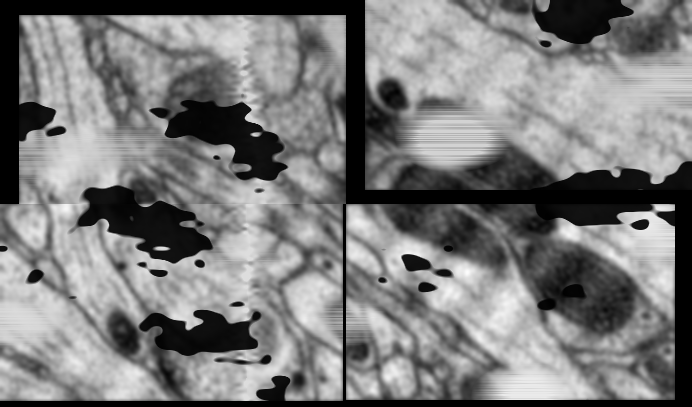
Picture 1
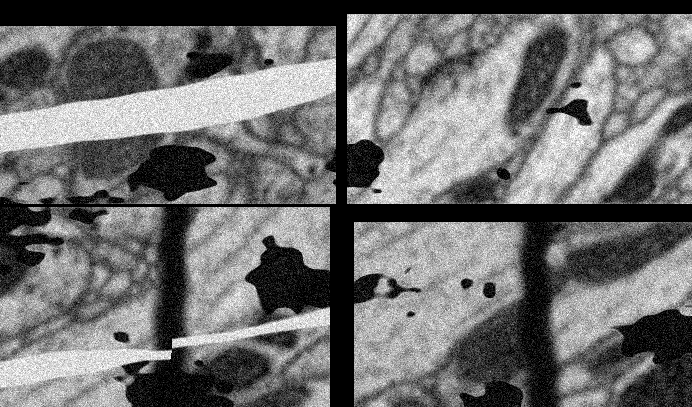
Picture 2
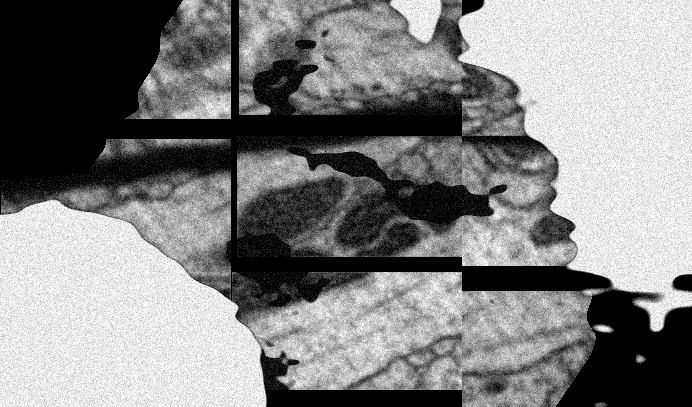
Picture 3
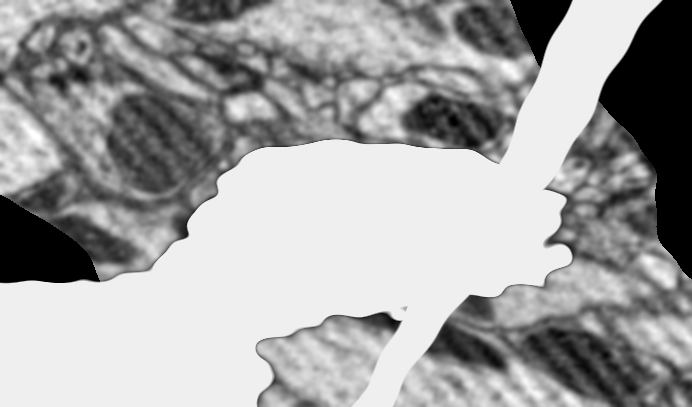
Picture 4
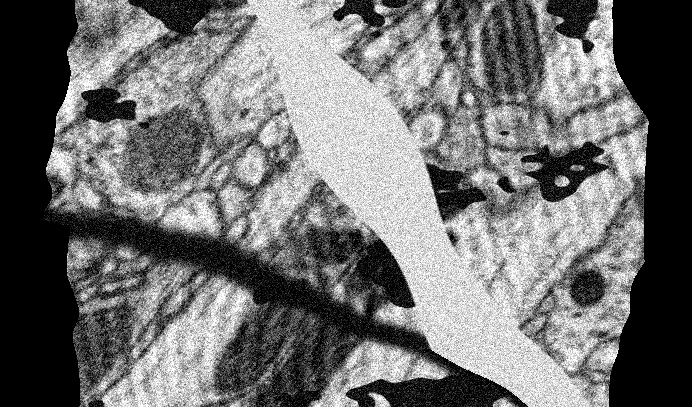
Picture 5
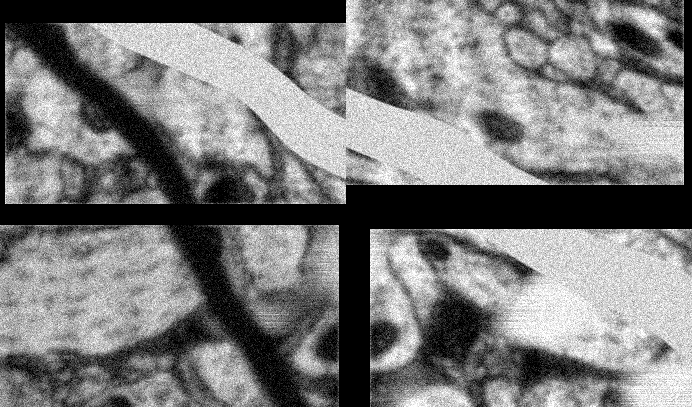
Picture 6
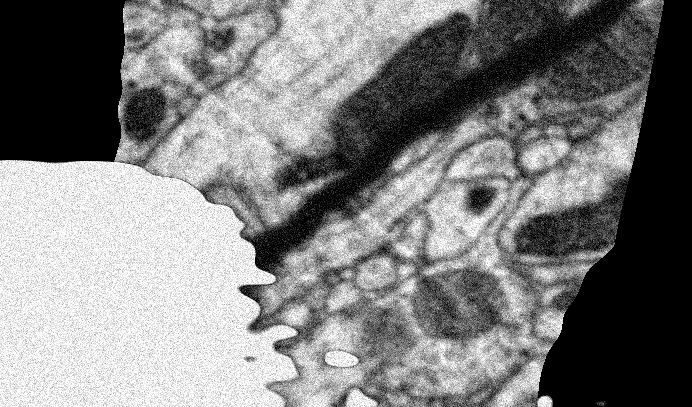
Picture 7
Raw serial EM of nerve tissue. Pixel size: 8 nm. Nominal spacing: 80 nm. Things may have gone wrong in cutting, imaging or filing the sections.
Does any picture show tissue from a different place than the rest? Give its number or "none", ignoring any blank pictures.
6

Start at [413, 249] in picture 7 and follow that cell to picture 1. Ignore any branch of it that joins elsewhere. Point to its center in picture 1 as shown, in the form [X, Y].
[288, 259]

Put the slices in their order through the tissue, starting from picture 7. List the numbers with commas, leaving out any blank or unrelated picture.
7, 5, 1, 3, 4, 2

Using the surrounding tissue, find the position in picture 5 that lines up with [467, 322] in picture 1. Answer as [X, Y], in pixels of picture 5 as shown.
[182, 326]

